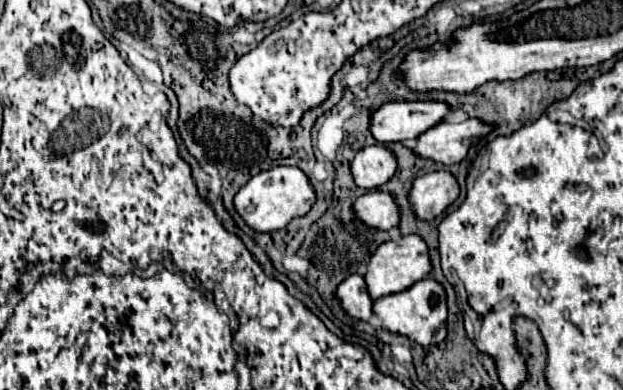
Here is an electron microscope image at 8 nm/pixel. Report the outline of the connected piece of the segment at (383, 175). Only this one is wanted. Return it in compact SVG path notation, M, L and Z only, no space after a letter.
M381 143L361 149L351 161L353 179L363 189L377 189L385 185L395 177L397 167L399 163L395 153Z

